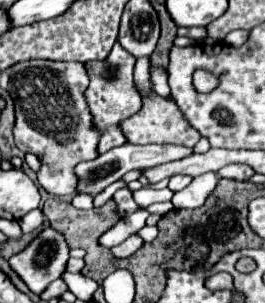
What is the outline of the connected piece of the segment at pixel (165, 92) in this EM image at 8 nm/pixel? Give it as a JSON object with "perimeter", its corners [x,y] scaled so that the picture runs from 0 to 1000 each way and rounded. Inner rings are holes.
{"perimeter":[[[570,224],[570,264],[577,264],[577,297],[615,317],[638,323],[638,277],[630,277],[630,238],[600,231],[600,224]]]}

